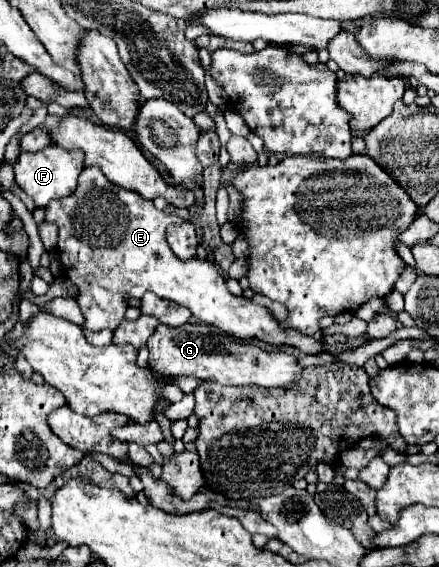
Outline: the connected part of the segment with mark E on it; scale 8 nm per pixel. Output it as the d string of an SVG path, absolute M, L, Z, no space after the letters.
M84 168L78 176L78 186L74 194L50 202L46 206L46 222L52 222L58 226L58 258L68 270L70 282L78 288L76 302L84 316L84 328L98 332L98 330L114 330L124 318L124 312L128 308L130 298L142 298L144 292L154 292L160 298L166 298L170 302L176 302L180 306L186 306L192 316L204 324L212 324L220 328L222 332L234 336L234 338L260 338L268 344L288 344L300 348L304 354L320 354L324 352L324 342L316 342L296 330L282 330L276 322L276 318L270 314L268 308L254 304L252 300L246 300L244 296L234 296L228 292L224 278L220 276L218 268L200 258L192 260L178 260L174 252L170 250L168 242L164 240L164 230L170 224L180 224L181 218L168 218L162 210L156 210L150 200L144 200L138 192L124 190L116 184L112 184L98 168Z

